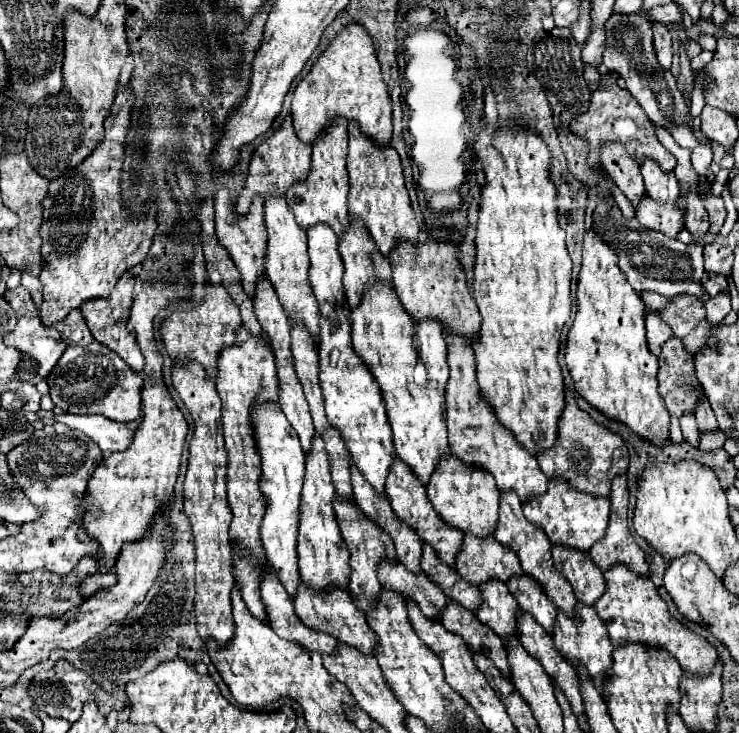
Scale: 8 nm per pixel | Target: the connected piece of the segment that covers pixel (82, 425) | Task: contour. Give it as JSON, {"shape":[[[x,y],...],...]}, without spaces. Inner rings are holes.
{"shape":[[[65,412],[61,416],[55,416],[55,420],[67,424],[71,430],[83,432],[103,452],[123,452],[125,448],[129,448],[129,444],[133,440],[133,430],[129,430],[125,424],[111,422],[111,420],[107,420],[105,416],[99,416],[99,414],[75,416],[75,414]]]}

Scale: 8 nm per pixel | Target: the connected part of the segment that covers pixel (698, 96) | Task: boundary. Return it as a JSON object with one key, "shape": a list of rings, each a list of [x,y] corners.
{"shape":[[[699,80],[693,81],[693,92],[691,95],[691,116],[693,120],[701,116],[701,110],[705,106],[705,98],[703,98],[703,92],[701,92],[701,82]]]}

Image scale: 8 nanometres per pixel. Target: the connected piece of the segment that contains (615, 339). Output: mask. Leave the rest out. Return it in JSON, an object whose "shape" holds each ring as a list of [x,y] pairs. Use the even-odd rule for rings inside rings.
{"shape":[[[593,230],[585,232],[583,266],[577,284],[577,316],[567,334],[565,364],[577,394],[585,398],[591,408],[627,426],[637,438],[647,440],[657,448],[665,446],[669,440],[669,412],[657,392],[657,356],[649,352],[645,340],[645,304],[639,298],[639,292],[635,292],[623,278],[623,272],[617,266],[615,250],[611,250]]]}

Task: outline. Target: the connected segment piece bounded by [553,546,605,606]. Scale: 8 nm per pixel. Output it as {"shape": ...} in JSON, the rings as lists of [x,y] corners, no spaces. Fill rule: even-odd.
{"shape":[[[553,546],[553,564],[559,574],[563,574],[563,578],[573,586],[577,600],[581,600],[583,604],[593,606],[595,600],[603,596],[603,572],[595,568],[587,552]]]}

